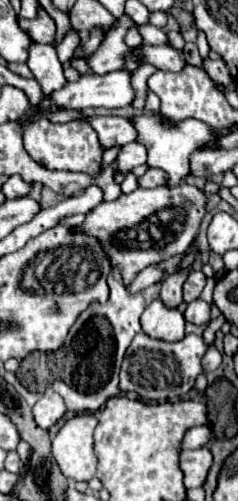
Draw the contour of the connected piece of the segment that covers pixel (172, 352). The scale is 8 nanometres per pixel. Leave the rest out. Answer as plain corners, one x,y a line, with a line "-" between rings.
137,333
125,353
119,387
123,393
133,391
147,401
177,401
193,389
197,375
203,373
201,357
205,355
205,351
207,345
199,335
193,333
185,335
185,339
177,343
157,341
147,337
145,333

